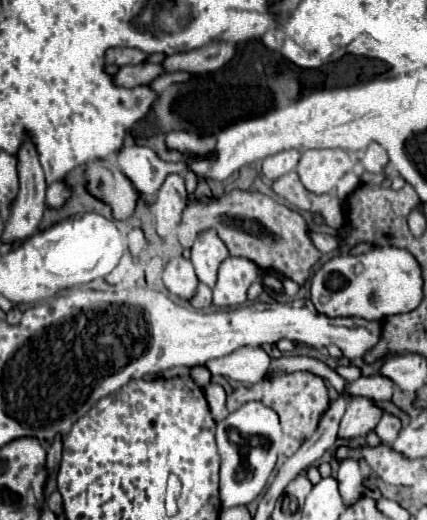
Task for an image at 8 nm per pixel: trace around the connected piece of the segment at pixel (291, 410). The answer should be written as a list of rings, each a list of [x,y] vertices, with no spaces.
[[[294,372],[294,374],[284,374],[284,376],[278,376],[272,380],[266,378],[258,384],[252,384],[252,386],[242,386],[228,396],[228,410],[234,412],[242,404],[252,402],[252,400],[262,402],[264,406],[272,408],[280,416],[280,426],[284,432],[284,438],[282,438],[284,456],[294,454],[300,448],[300,444],[306,438],[310,438],[310,434],[314,434],[316,422],[322,418],[324,410],[328,410],[328,406],[330,406],[324,380],[312,372]]]

